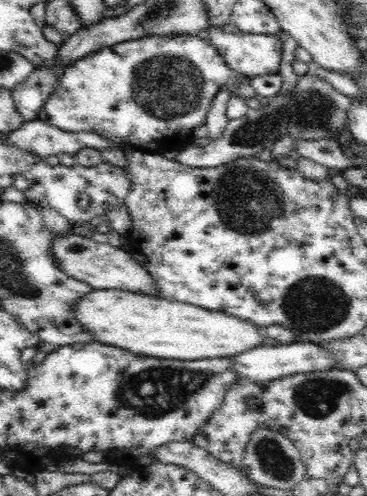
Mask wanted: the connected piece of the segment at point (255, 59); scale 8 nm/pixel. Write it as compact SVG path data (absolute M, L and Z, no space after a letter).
M225 21L220 25L208 29L208 42L218 50L235 73L243 73L247 78L250 76L275 73L279 69L283 43L273 36L249 34L248 32L239 30L230 21Z

